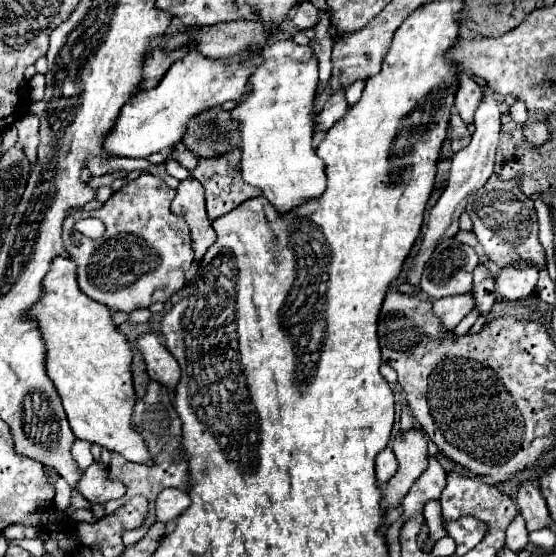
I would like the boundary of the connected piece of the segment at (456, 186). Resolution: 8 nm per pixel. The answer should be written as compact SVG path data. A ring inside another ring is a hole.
M484 92L484 100L480 102L478 110L476 110L476 118L474 118L474 134L472 134L472 142L454 152L450 162L452 162L452 168L450 168L450 178L448 178L448 184L442 192L442 196L438 198L438 202L432 206L430 210L430 216L428 216L428 224L426 224L426 230L424 230L424 238L422 238L422 244L420 244L420 250L418 254L410 260L410 268L408 268L408 276L406 276L406 282L412 286L412 288L420 288L420 276L422 276L422 270L424 270L424 264L428 262L430 254L434 252L434 248L444 242L444 240L450 240L454 238L454 234L460 230L458 228L458 218L460 214L464 212L466 208L466 200L470 194L474 194L478 188L482 188L488 178L494 174L494 152L496 152L496 144L498 144L498 134L500 134L500 110L498 110L498 102L494 100L494 96L490 92Z

